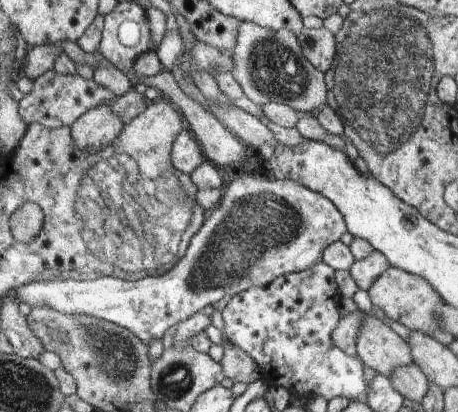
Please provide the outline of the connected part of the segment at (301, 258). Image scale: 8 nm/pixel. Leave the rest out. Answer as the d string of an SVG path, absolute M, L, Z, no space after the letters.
M267 172L241 173L223 190L225 194L219 205L207 214L202 229L194 235L186 254L163 275L143 274L134 279L103 276L94 280L39 280L16 290L18 303L25 302L31 309L47 306L64 314L95 316L126 327L149 345L153 337L162 338L169 327L184 322L225 295L233 297L247 288L267 285L273 278L313 267L322 261L324 249L348 231L345 216L330 199L291 178L279 180Z

